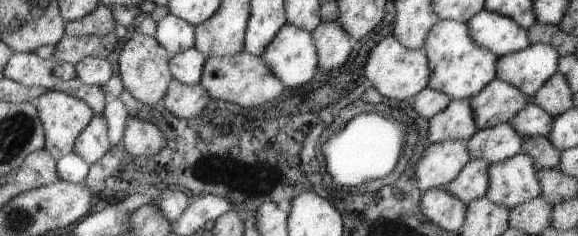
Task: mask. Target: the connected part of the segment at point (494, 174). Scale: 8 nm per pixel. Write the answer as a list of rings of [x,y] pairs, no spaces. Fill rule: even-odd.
[[[518,153],[489,166],[489,190],[484,197],[494,204],[511,209],[538,197],[540,191],[537,168],[528,155]]]

